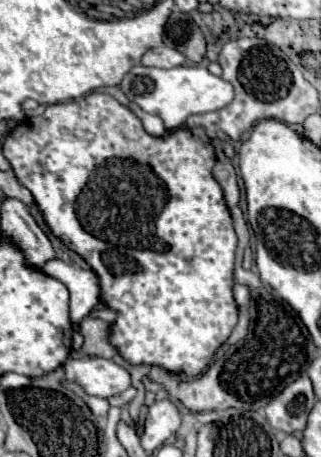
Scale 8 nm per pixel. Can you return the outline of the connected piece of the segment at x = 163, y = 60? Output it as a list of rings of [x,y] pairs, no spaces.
[[[157,47],[157,49],[149,49],[149,53],[145,53],[143,57],[143,65],[147,67],[159,67],[159,69],[173,69],[183,65],[187,59],[183,53],[179,53],[177,49],[171,47]]]

